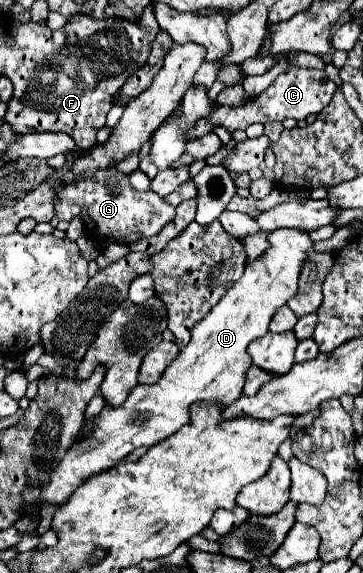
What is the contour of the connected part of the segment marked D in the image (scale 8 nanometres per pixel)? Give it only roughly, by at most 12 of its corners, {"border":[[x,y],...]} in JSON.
{"border":[[277,228],[157,384],[105,406],[41,502],[229,406],[247,346],[297,294],[307,230]]}

